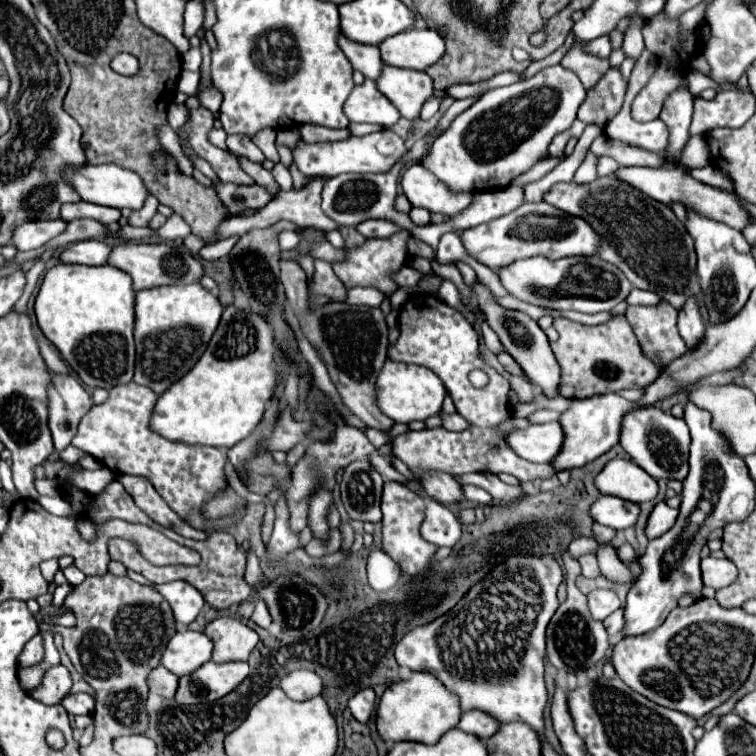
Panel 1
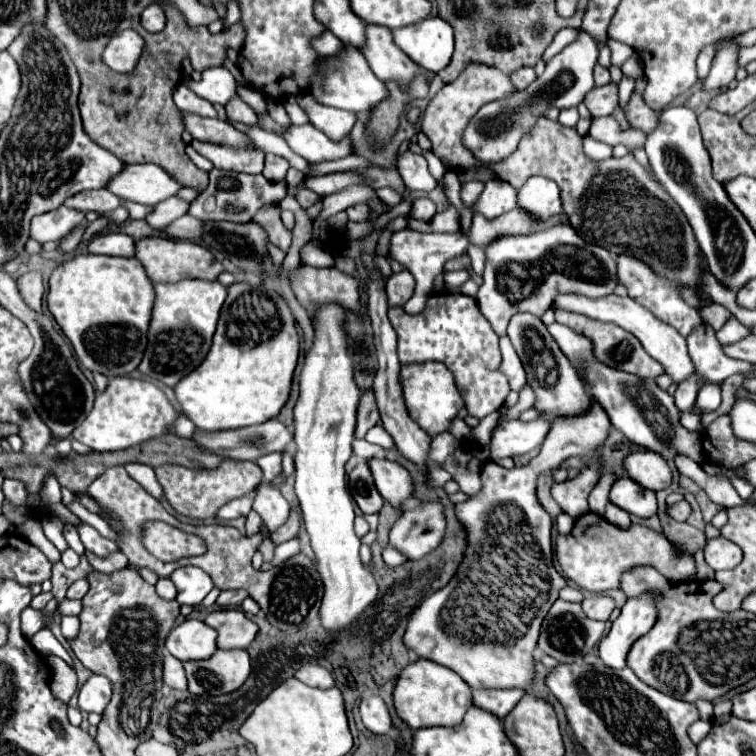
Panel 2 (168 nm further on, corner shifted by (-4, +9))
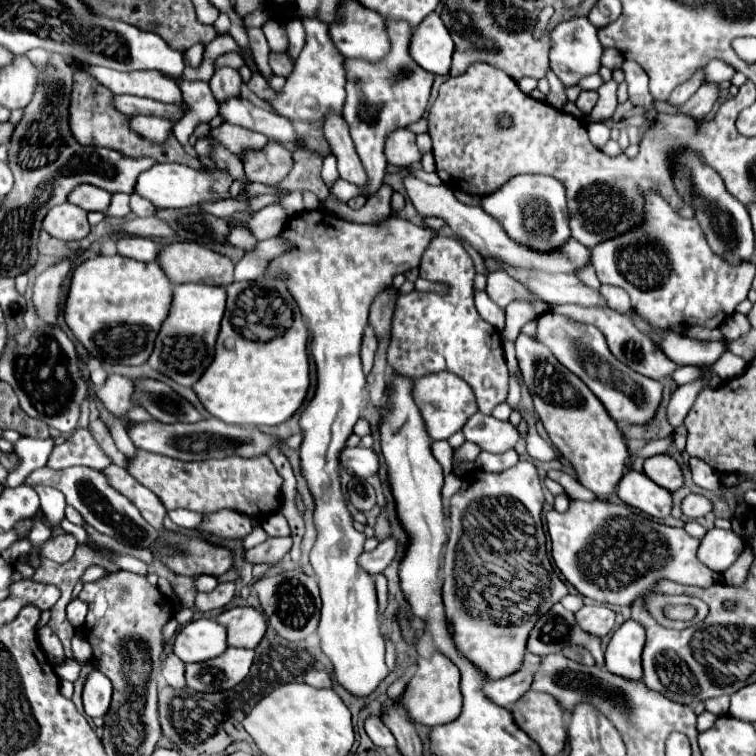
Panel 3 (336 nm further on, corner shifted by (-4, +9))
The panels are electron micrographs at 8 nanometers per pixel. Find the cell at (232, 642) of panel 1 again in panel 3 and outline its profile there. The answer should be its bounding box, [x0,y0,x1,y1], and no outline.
[217,607,267,649]

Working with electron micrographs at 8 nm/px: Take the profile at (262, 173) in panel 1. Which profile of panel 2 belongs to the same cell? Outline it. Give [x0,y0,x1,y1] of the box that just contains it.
[183,115,251,147]

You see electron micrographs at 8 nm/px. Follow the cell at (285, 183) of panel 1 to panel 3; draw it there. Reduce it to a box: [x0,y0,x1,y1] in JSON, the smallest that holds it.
[243,141,291,185]

